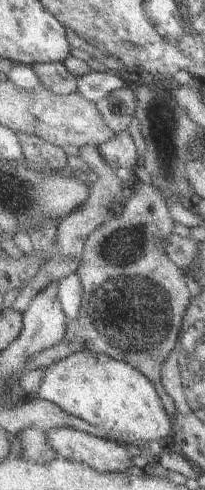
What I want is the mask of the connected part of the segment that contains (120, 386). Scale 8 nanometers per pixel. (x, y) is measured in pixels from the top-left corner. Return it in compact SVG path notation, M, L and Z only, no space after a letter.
M91 350L74 352L47 367L43 373L44 382L40 398L55 402L71 415L83 418L111 433L132 435L145 443L151 440L164 445L166 436L170 436L170 432L174 430L175 425L172 426L174 418L167 411L156 385L140 369L116 360L106 353Z

